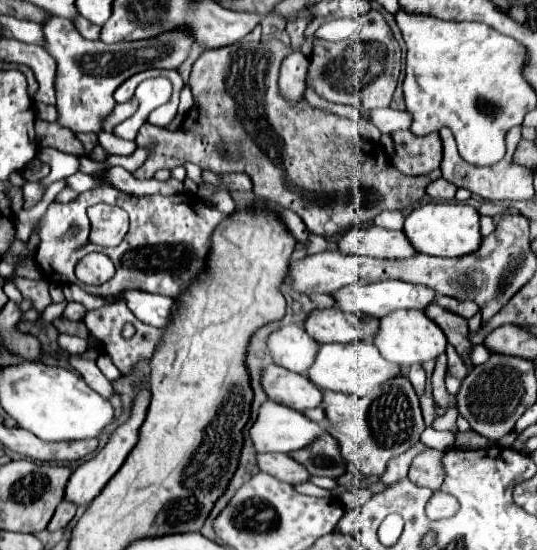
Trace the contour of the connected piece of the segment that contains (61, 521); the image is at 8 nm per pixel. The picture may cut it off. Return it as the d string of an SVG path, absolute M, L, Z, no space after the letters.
M63 501L63 503L57 507L57 511L55 511L53 519L49 521L47 531L57 531L57 529L67 527L67 523L69 523L69 521L73 519L73 515L75 515L75 509L77 509L77 507L71 507L71 503Z

